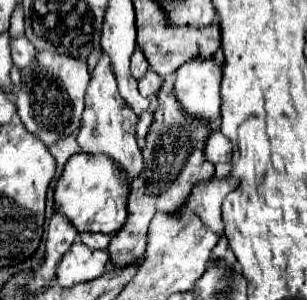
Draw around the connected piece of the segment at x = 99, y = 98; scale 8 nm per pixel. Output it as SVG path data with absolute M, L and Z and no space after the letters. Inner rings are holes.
M102 53L96 69L92 71L90 85L86 89L86 107L82 113L82 127L78 133L78 143L84 153L104 153L112 157L124 169L128 181L134 181L142 171L142 151L134 137L136 127L136 113L126 105L126 101L118 93L118 83L112 73L112 63L106 53Z

